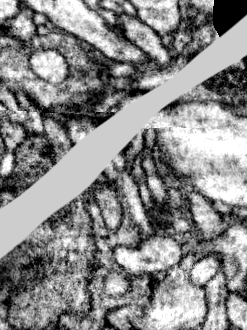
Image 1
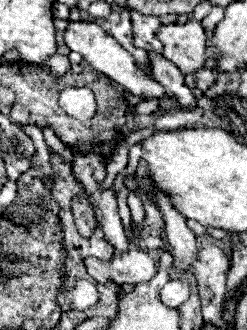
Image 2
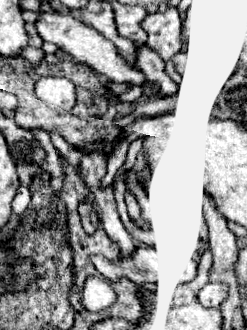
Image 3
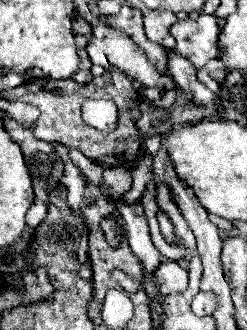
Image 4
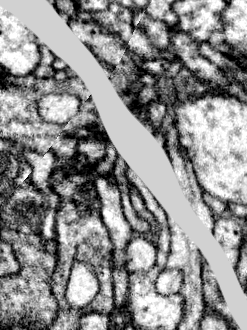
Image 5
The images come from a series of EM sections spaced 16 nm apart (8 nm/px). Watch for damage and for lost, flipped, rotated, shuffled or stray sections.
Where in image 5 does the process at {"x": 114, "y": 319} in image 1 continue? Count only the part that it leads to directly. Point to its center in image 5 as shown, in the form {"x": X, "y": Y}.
{"x": 96, "y": 323}

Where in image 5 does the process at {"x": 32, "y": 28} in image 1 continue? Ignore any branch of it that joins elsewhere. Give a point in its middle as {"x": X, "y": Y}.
{"x": 44, "y": 70}

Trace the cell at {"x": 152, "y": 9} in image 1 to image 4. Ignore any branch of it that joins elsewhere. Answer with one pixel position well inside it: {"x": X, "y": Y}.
{"x": 196, "y": 39}

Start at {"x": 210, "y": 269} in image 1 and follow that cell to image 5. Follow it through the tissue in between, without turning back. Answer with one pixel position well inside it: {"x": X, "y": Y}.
{"x": 170, "y": 281}

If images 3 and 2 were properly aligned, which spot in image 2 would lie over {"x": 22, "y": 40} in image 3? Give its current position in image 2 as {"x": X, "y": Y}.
{"x": 51, "y": 49}

